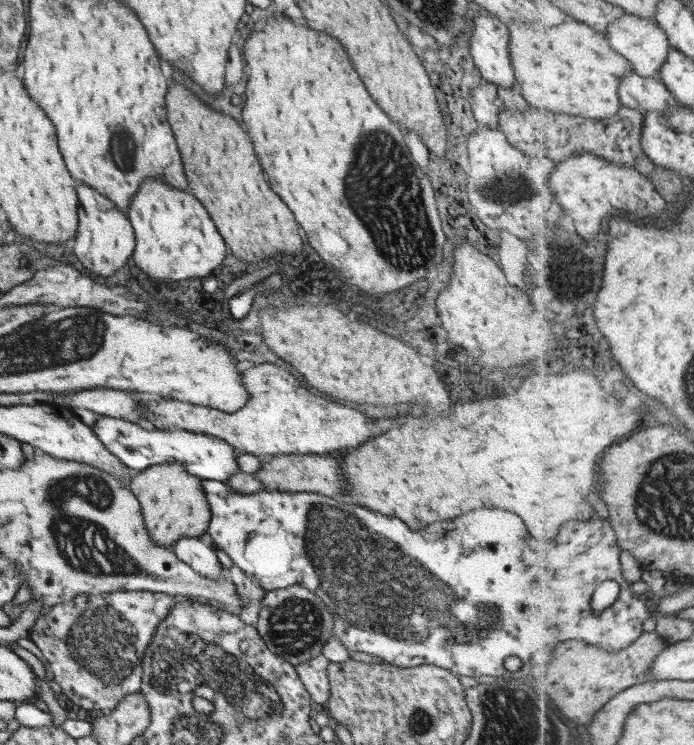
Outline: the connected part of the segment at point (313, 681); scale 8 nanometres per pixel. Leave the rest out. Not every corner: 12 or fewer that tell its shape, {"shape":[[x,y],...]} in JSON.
{"shape":[[320,655],[295,666],[316,709],[330,697],[328,659]]}

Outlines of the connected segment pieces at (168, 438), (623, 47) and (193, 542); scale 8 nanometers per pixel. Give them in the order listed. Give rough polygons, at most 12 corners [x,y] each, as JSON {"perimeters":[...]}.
{"perimeters":[[[108,416],[91,429],[134,473],[178,464],[226,482],[240,455],[221,438]],[[629,12],[607,35],[642,76],[659,77],[673,49],[657,21]],[[199,537],[172,546],[194,572],[216,580],[223,574],[217,551]]]}

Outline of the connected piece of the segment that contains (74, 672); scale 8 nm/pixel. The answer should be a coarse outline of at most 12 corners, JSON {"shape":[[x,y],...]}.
{"shape":[[79,594],[28,636],[74,705],[140,691],[173,595]]}

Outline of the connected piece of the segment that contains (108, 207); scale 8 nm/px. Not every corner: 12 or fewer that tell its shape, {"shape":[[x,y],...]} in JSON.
{"shape":[[77,185],[73,254],[108,278],[135,249],[129,218]]}

